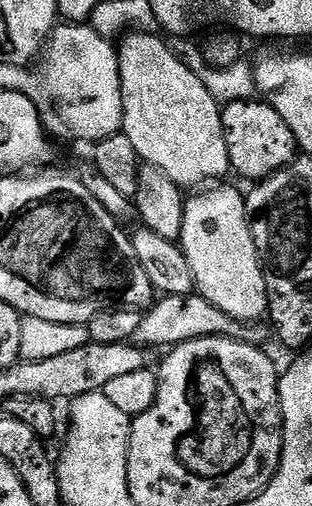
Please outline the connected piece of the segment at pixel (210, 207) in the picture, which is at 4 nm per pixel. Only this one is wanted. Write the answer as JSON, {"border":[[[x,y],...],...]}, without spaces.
{"border":[[[222,186],[207,187],[202,190],[207,192],[187,199],[180,247],[188,258],[188,266],[192,266],[197,295],[208,298],[212,306],[220,306],[232,318],[258,322],[267,315],[270,296],[266,292],[262,260],[252,238],[246,198],[234,188],[218,187]]]}

